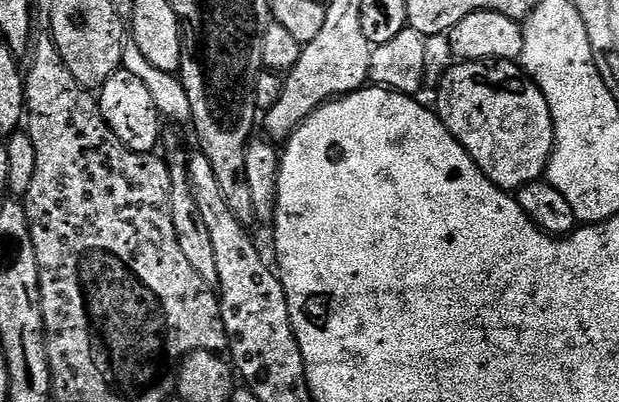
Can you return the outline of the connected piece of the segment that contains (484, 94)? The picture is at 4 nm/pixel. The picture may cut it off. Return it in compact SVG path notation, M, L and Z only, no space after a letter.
M462 61L446 71L435 93L437 116L495 187L516 191L546 176L554 147L551 111L520 64Z

